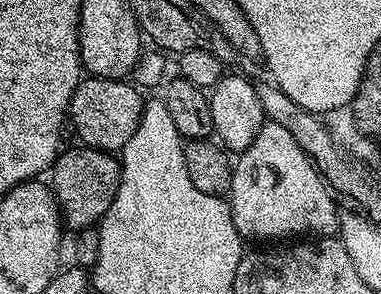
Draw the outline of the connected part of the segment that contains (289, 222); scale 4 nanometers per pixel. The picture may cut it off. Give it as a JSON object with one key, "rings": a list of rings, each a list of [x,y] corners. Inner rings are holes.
{"rings":[[[266,120],[261,131],[257,133],[257,137],[253,139],[253,143],[249,149],[240,152],[240,155],[236,158],[232,168],[231,174],[231,189],[229,192],[229,206],[231,208],[231,216],[233,217],[233,223],[237,226],[237,231],[244,240],[251,241],[251,239],[279,239],[275,241],[281,241],[283,237],[289,237],[288,239],[297,239],[300,237],[331,237],[338,232],[340,214],[339,210],[332,199],[334,196],[330,191],[330,188],[326,185],[323,177],[319,174],[317,168],[311,161],[311,158],[297,145],[297,141],[292,135],[283,127],[275,123],[274,121]]]}

